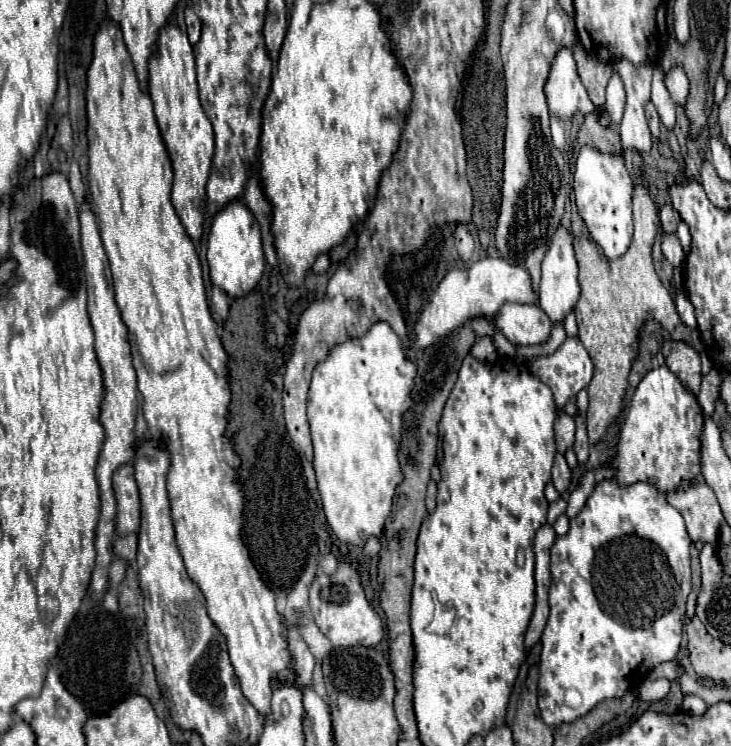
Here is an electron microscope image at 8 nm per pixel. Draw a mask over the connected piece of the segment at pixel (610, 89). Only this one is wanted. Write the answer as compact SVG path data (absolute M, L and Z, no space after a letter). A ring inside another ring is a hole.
M611 78L607 84L607 110L611 114L611 122L615 126L621 124L623 118L623 108L625 108L625 90L623 82L619 78Z

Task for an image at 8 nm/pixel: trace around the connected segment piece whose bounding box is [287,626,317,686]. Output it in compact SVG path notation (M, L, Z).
M297 626L287 628L287 640L289 640L289 650L293 654L293 668L297 672L297 684L313 686L313 668L315 668L317 660L309 652L309 648L301 640L301 636L297 634Z

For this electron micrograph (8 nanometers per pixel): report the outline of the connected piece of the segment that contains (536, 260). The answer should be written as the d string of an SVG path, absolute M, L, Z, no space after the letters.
M537 248L529 254L525 266L531 274L531 284L533 284L533 292L537 294L537 288L539 288L539 274L541 274L541 260L543 260L543 254L545 254L545 248Z

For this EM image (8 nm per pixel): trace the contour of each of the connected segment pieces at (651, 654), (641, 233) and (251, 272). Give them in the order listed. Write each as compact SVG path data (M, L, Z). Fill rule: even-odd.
M605 480L601 484L595 486L593 494L587 498L583 510L571 518L571 528L565 536L559 536L551 548L551 588L549 588L549 620L545 626L545 632L541 636L541 662L539 662L539 670L541 670L541 678L539 678L539 710L543 720L549 726L561 726L567 722L575 722L577 718L589 714L599 702L607 700L607 698L619 698L623 696L627 690L631 690L633 686L641 684L649 670L661 662L667 660L675 660L679 654L679 646L681 646L681 636L683 636L683 618L685 618L685 600L691 588L691 568L689 568L689 534L685 530L685 522L681 518L681 514L667 504L665 494L661 494L653 484L645 484L645 482L637 482L633 486L621 486L615 480ZM572 693L574 706L569 706L565 702L565 694Z
M641 182L635 184L633 192L633 222L635 222L635 234L629 250L615 260L605 258L603 250L591 240L585 222L581 220L574 194L571 201L571 232L575 236L575 250L577 250L577 262L579 262L579 284L581 284L581 298L574 307L574 313L578 324L578 337L585 350L589 352L595 372L593 380L587 388L589 394L589 410L587 410L587 432L589 442L597 444L603 436L609 424L619 416L625 388L627 388L627 376L631 370L633 360L637 358L639 342L637 334L641 326L649 318L657 318L665 330L673 336L677 342L685 342L693 346L697 352L703 352L705 346L699 338L699 332L685 326L679 320L679 314L675 310L673 298L667 292L667 288L661 284L653 262L651 262L651 246L657 236L659 226L659 214L657 206Z
M233 200L217 212L209 230L207 260L211 268L211 274L209 274L211 282L221 290L225 290L229 298L237 298L241 294L251 292L261 280L265 272L261 228L259 228L259 222L255 222L255 216L251 214L251 210L243 202Z

